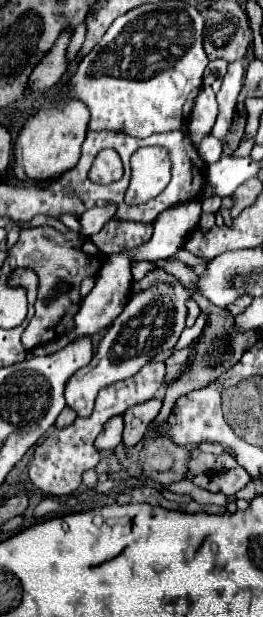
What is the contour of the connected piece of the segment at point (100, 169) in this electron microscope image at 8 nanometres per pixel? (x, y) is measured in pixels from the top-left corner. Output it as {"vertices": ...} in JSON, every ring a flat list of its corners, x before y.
{"vertices":[[102,149,88,173,94,183,112,183,122,177,122,161,114,149]]}

